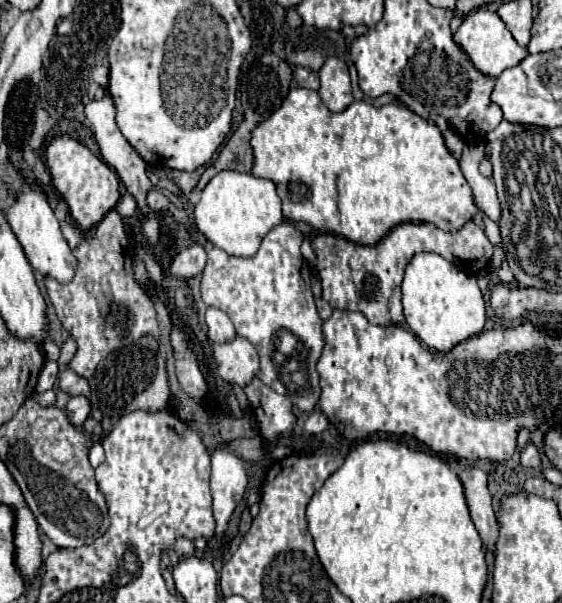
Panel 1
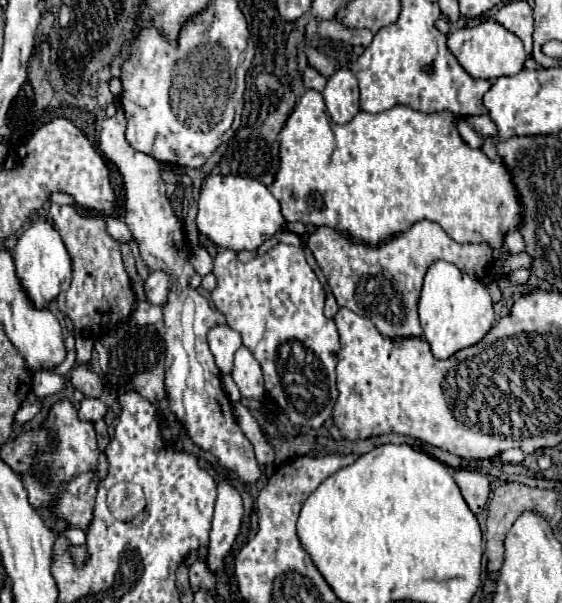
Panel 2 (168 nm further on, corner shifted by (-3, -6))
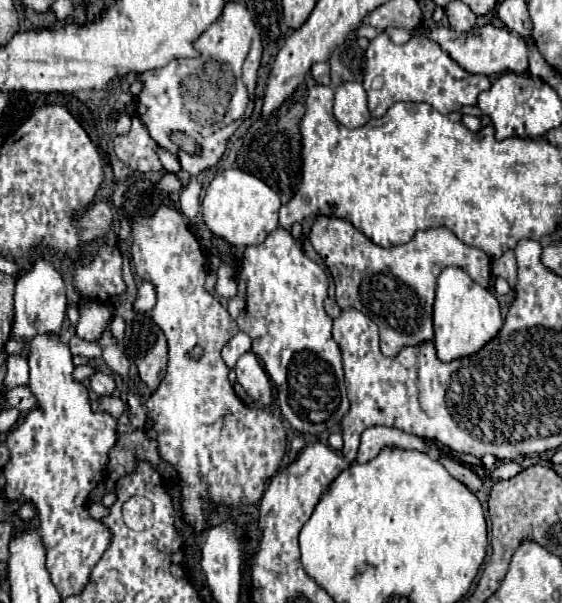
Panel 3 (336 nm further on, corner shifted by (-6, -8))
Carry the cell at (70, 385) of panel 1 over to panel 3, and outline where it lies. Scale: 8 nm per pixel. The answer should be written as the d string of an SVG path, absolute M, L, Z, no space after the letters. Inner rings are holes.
M95 372L89 378L89 386L95 394L107 396L107 394L113 394L113 390L115 390L115 378L109 374L103 374L103 372Z

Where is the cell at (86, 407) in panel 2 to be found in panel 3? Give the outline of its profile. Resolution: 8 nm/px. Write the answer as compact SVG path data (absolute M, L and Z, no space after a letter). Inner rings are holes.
M97 396L95 402L97 402L95 412L107 412L113 418L119 418L123 414L123 410L125 410L125 404L115 396Z

